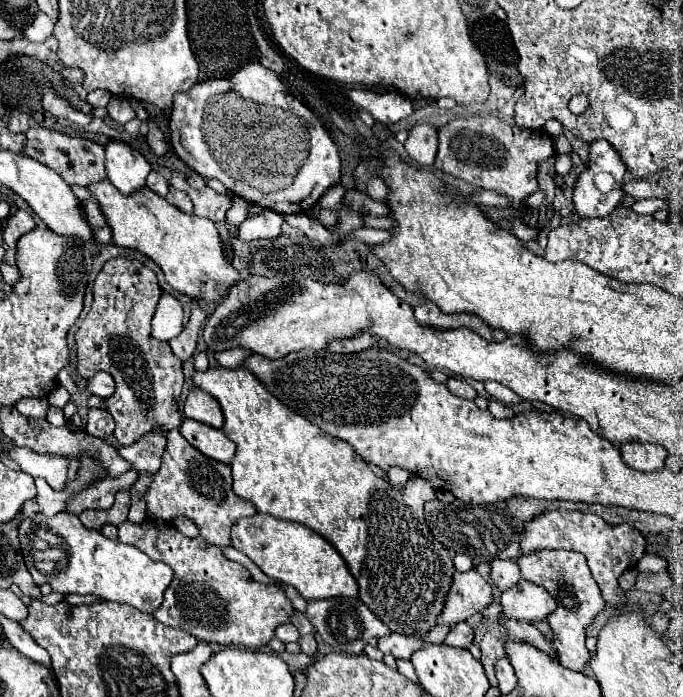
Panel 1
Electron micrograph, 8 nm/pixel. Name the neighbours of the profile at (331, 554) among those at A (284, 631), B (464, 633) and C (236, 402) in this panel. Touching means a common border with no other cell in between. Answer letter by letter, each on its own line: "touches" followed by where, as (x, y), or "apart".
A: apart
B: apart
C: touches (323, 538)

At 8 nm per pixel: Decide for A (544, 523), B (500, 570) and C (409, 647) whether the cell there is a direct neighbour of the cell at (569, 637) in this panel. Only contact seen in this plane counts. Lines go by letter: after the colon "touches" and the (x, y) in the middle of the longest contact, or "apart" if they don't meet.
A: touches (584, 559)
B: touches (518, 567)
C: apart

